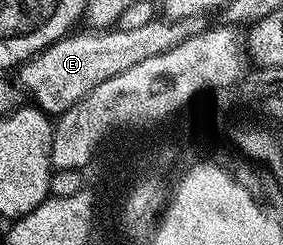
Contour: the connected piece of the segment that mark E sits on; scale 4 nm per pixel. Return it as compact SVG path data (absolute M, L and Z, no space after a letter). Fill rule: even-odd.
M190 16L180 20L156 18L145 22L145 26L137 30L121 30L118 26L110 30L86 30L68 34L57 42L53 42L42 52L19 65L18 87L32 96L34 103L52 118L58 118L71 109L89 90L101 86L109 78L117 78L129 66L137 66L137 62L145 62L145 58L153 58L153 54L163 54L173 46L185 42L191 36L204 31L203 16Z

